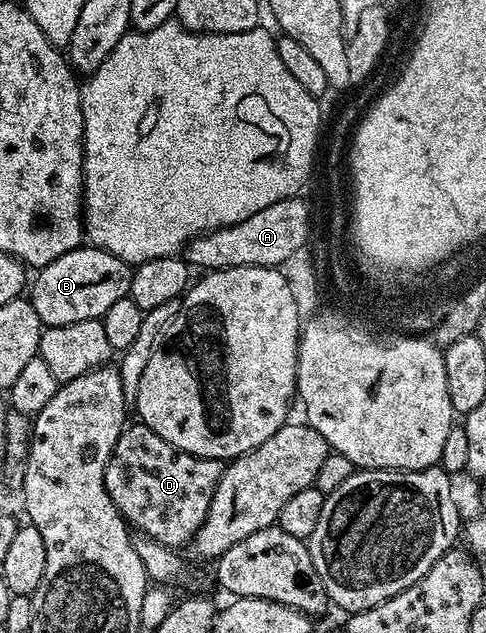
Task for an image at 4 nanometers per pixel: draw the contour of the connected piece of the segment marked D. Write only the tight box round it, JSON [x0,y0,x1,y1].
[103,425,224,547]

